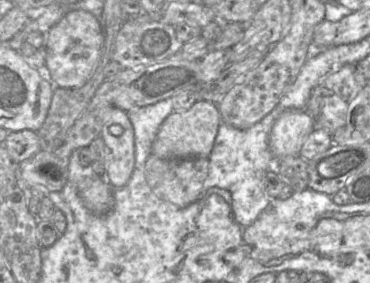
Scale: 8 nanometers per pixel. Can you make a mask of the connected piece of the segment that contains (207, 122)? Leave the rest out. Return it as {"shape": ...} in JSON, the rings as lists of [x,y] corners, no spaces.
{"shape":[[[196,101],[188,110],[173,111],[162,123],[151,147],[151,155],[161,159],[208,158],[221,124],[217,105]]]}

